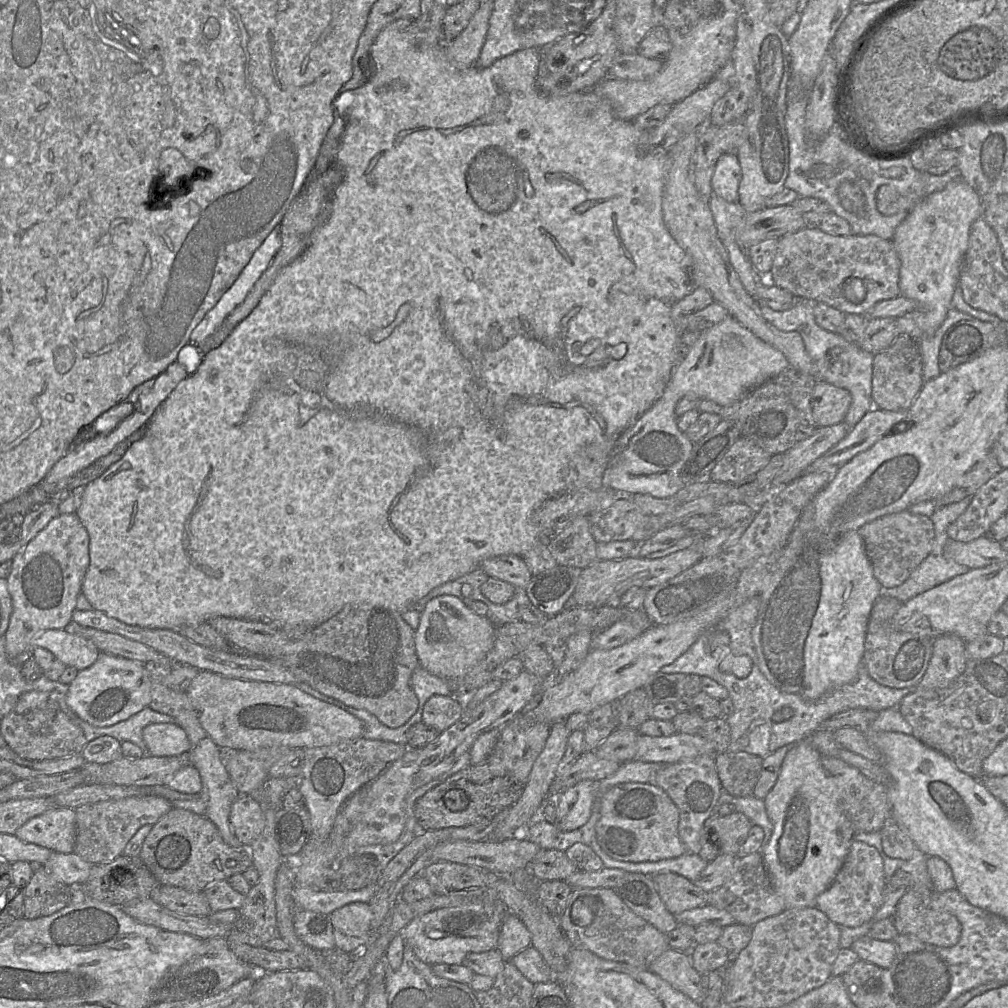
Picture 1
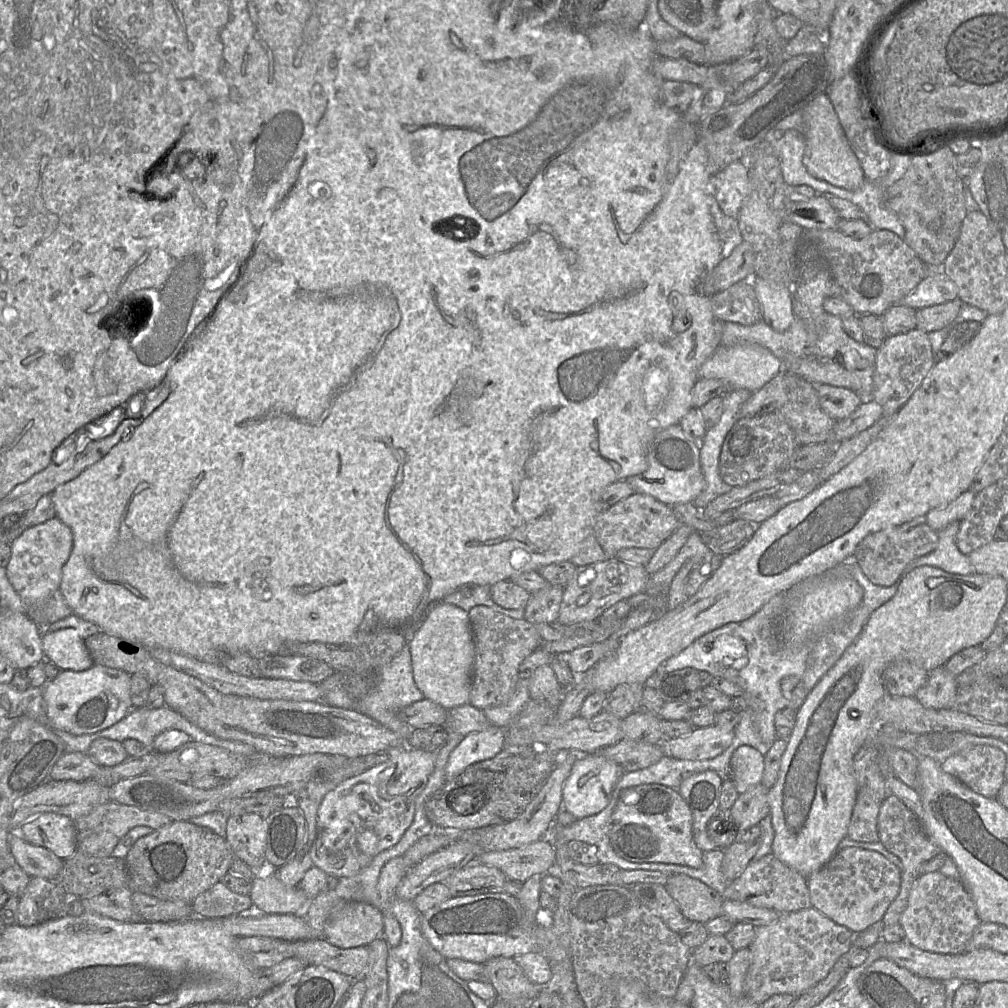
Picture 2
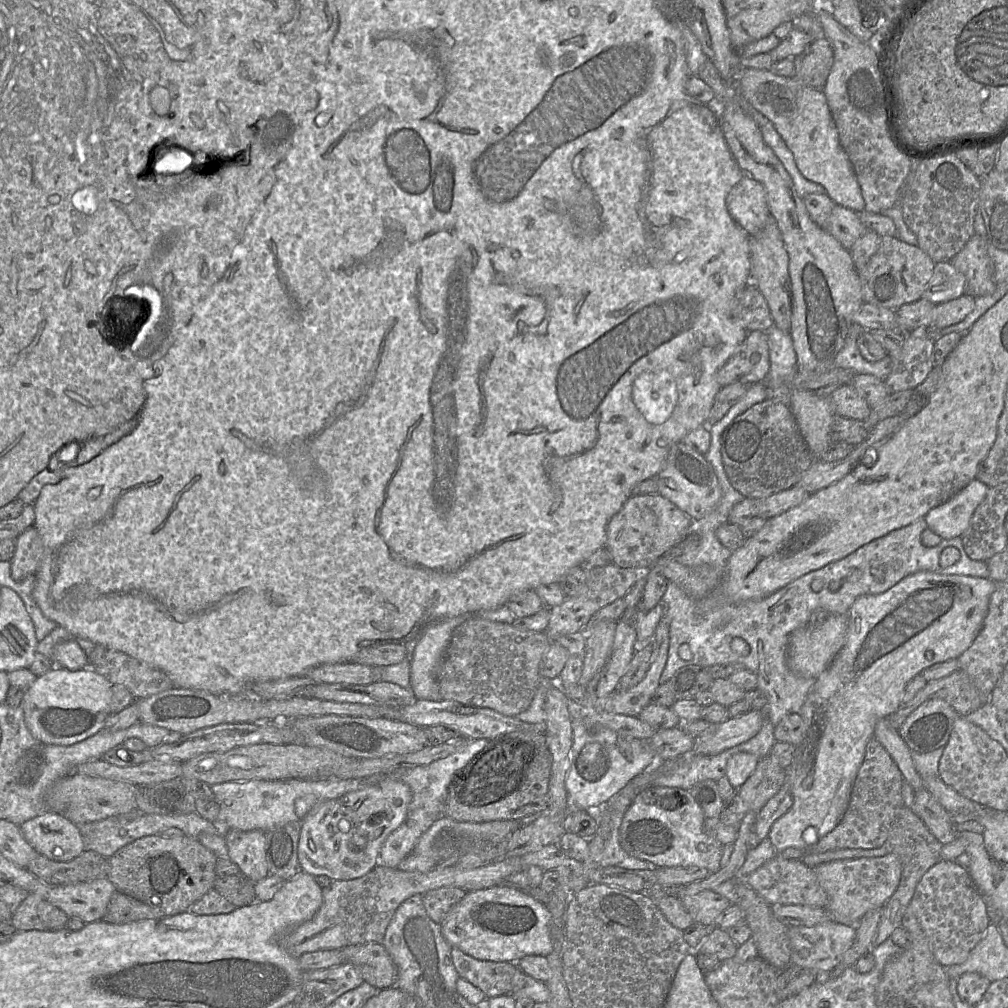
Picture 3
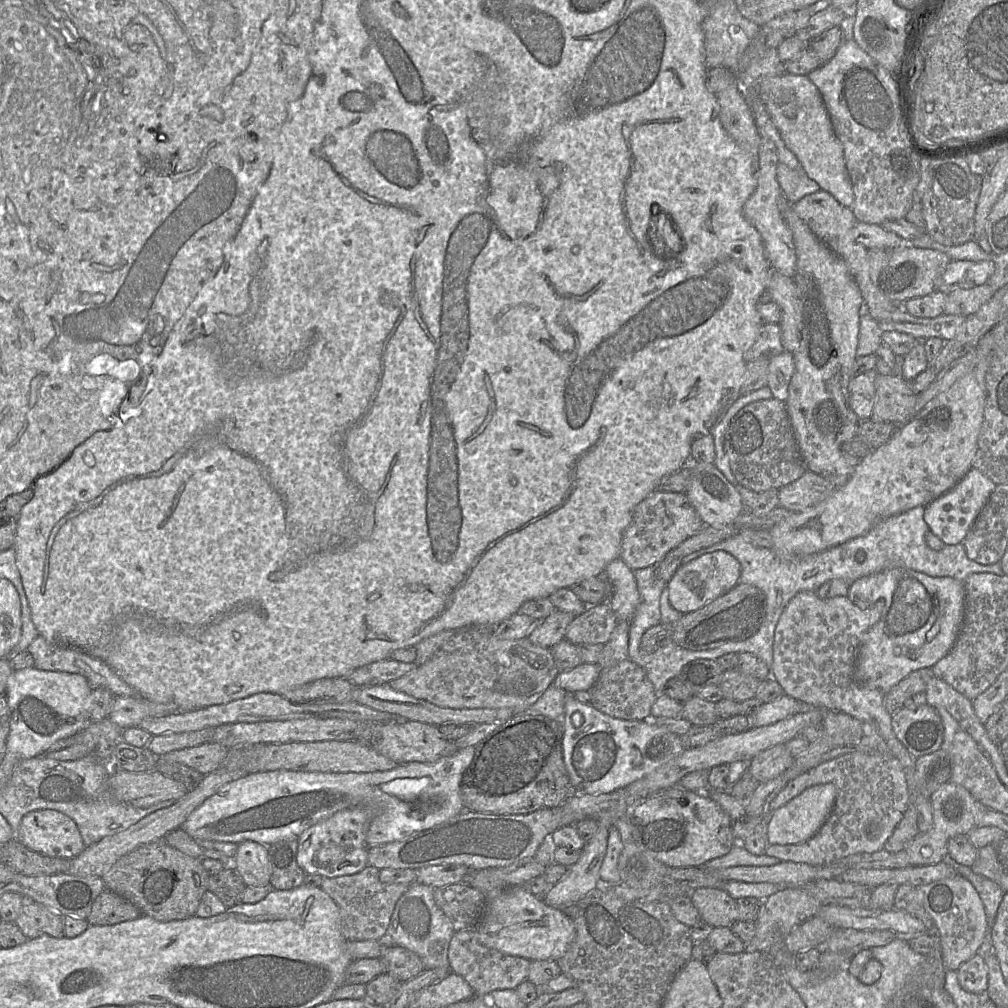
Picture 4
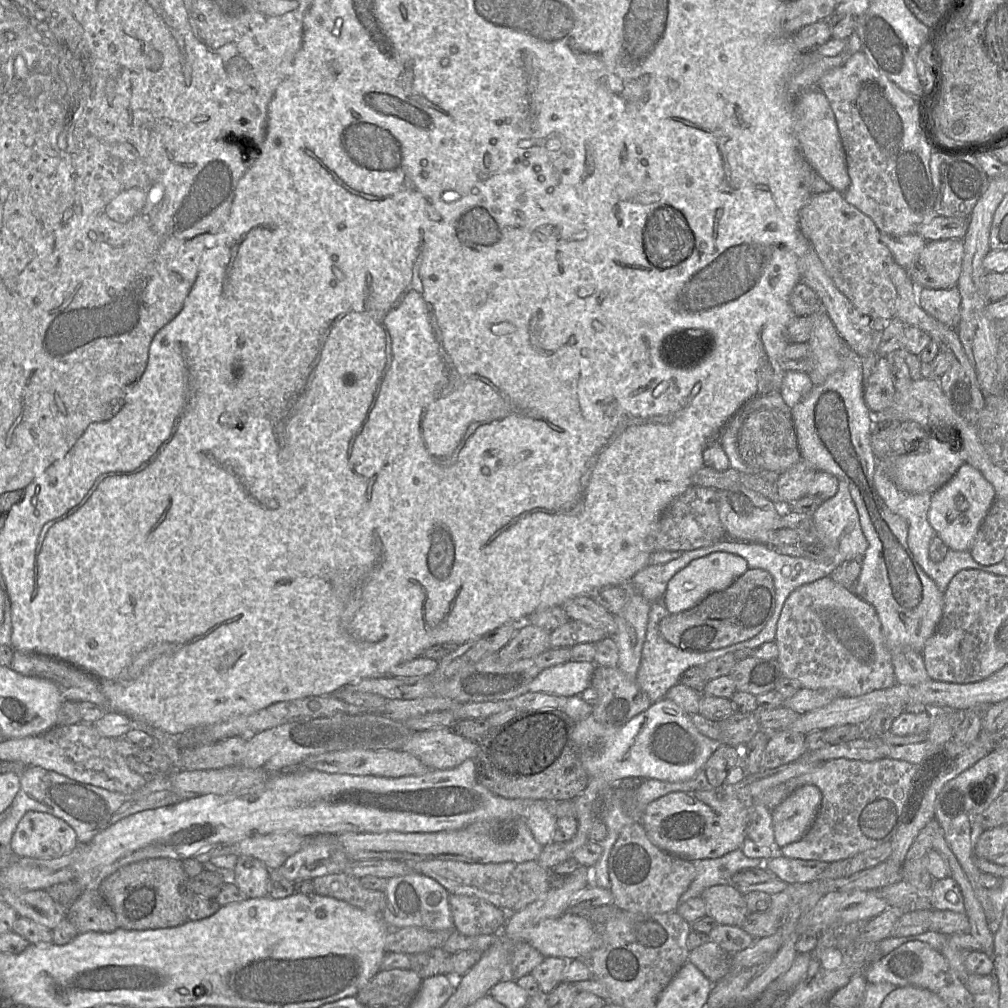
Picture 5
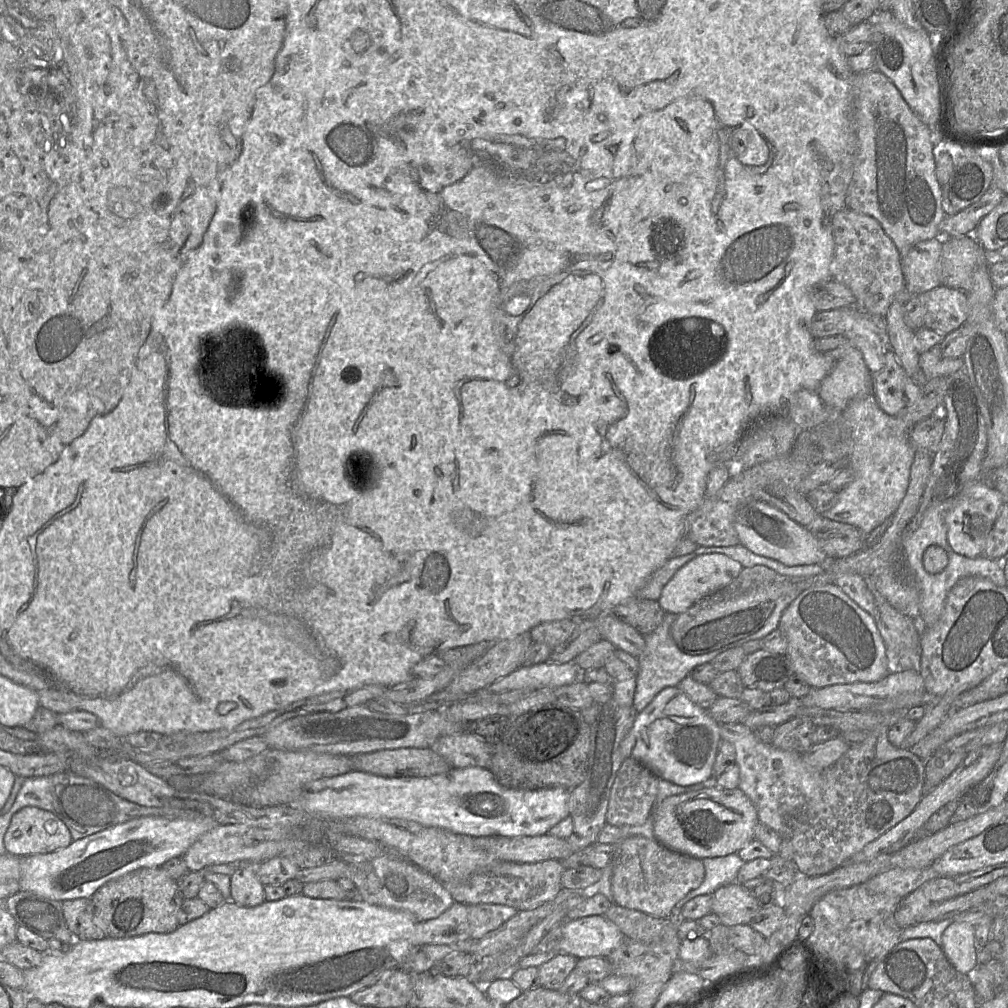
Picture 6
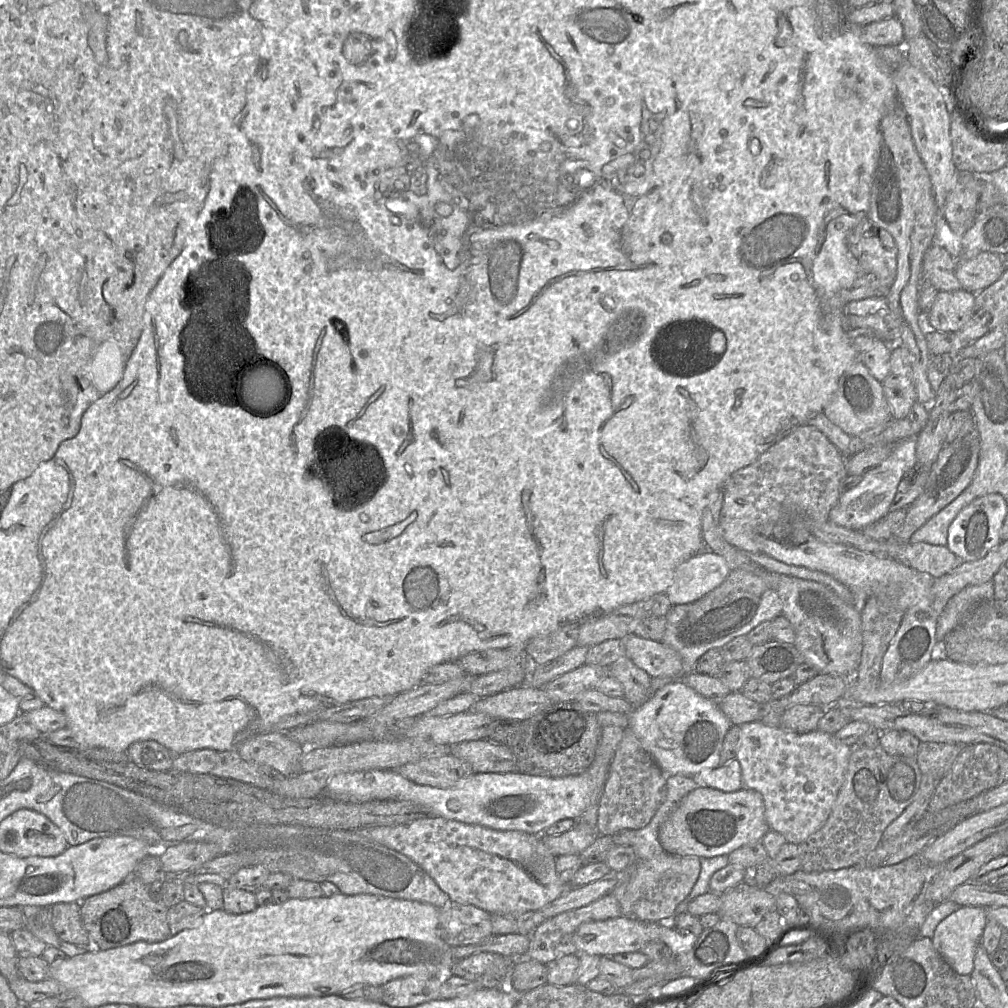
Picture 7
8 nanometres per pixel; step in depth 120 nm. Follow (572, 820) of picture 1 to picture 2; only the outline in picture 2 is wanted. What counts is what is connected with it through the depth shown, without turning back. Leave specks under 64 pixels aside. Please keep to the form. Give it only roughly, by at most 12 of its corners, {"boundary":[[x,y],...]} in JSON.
{"boundary":[[598,752],[578,755],[562,790],[577,819],[610,801],[621,767]]}

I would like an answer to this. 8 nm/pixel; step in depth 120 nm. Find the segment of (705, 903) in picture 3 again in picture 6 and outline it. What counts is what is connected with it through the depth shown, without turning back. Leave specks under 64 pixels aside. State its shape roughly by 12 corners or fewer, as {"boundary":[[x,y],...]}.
{"boundary":[[737,882],[712,894],[712,913],[727,927],[749,924],[761,908]]}

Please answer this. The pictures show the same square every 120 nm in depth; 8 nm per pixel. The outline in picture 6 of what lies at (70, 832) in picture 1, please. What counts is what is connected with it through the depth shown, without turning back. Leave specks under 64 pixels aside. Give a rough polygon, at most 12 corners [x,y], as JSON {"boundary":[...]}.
{"boundary":[[25,807],[3,842],[7,854],[55,852],[73,840],[56,815]]}

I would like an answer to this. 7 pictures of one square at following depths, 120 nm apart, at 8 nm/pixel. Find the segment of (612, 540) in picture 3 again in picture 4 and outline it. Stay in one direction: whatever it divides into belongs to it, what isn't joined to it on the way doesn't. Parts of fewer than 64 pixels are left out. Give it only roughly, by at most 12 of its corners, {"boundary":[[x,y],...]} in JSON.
{"boundary":[[685,493],[635,507],[619,559],[653,567],[705,526]]}

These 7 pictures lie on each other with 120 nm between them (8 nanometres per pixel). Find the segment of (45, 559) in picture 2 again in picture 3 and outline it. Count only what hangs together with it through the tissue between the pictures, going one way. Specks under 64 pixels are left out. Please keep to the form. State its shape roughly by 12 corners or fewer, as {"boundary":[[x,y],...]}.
{"boundary":[[35,527],[16,540],[11,576],[35,576],[44,553]]}

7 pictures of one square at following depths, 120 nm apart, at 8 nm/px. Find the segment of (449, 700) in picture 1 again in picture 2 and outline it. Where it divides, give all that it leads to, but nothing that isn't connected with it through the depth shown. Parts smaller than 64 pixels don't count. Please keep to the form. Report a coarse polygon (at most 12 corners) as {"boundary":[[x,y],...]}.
{"boundary":[[423,699],[398,712],[411,729],[445,726],[447,710]]}

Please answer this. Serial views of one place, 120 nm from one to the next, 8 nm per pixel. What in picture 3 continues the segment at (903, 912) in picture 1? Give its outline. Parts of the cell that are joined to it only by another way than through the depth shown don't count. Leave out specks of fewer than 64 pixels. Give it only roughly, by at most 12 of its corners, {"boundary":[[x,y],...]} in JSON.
{"boundary":[[940,860],[901,922],[944,967],[963,963],[989,924],[968,871]]}

